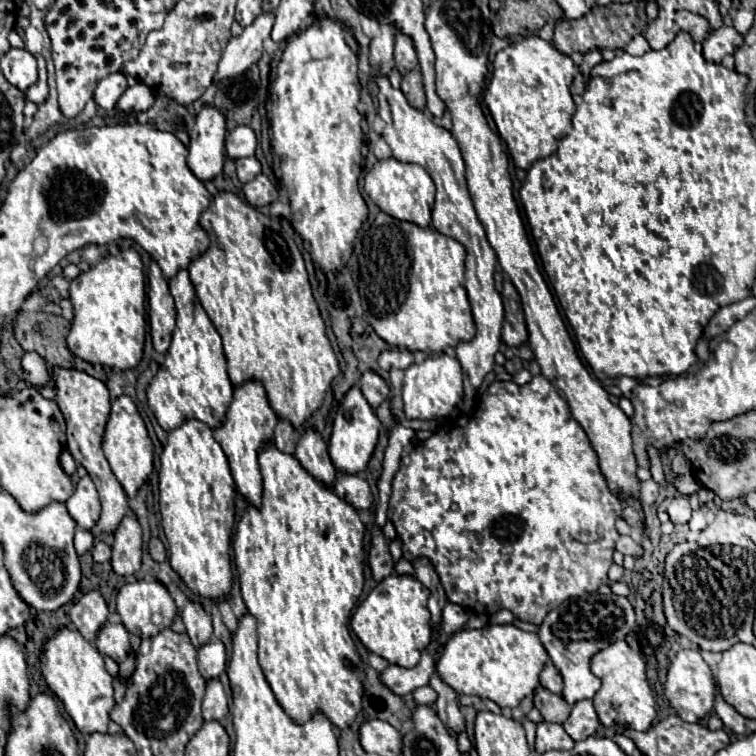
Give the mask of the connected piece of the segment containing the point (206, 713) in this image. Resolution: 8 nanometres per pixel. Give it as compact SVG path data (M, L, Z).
M211 680L207 682L207 692L203 698L203 718L209 720L223 720L229 714L229 706L227 706L227 696L225 690L221 686L219 680Z

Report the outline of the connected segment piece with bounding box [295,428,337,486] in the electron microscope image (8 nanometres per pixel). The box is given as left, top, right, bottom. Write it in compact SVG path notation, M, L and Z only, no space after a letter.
M309 428L301 434L301 438L297 442L295 458L321 484L325 484L325 486L335 484L337 470L329 458L327 444L321 440L321 436L313 428Z

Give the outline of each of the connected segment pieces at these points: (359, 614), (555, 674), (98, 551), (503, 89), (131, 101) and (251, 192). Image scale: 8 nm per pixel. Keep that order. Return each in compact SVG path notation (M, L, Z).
M391 574L383 578L371 594L357 606L351 628L369 652L375 652L391 664L411 668L419 662L421 650L431 642L431 614L427 608L429 590L409 574Z
M547 664L541 672L541 686L547 686L547 690L551 690L553 694L561 694L563 690L563 678L559 674L559 670L555 670L553 664Z
M99 540L99 542L95 542L91 554L93 554L95 562L107 562L107 560L111 560L111 546L107 542Z
M537 34L497 52L493 78L483 98L519 168L527 170L533 162L553 154L557 144L571 132L575 102L569 86L577 72L579 70L569 56L561 54L551 42L545 42Z
M137 82L133 88L127 88L117 102L117 110L121 112L147 112L153 104L153 92L143 82Z
M265 174L255 176L255 180L247 182L243 186L243 194L247 198L247 202L255 208L263 208L267 204L271 204L273 200L277 200L277 188L269 182L269 178Z

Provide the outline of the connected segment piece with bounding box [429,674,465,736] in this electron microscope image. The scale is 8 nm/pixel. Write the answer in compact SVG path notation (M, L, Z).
M437 674L431 676L431 682L429 684L439 694L439 698L435 702L437 716L443 720L443 724L449 728L449 732L457 736L459 732L465 730L465 720L463 720L463 714L461 714L459 704L457 704L457 694Z

